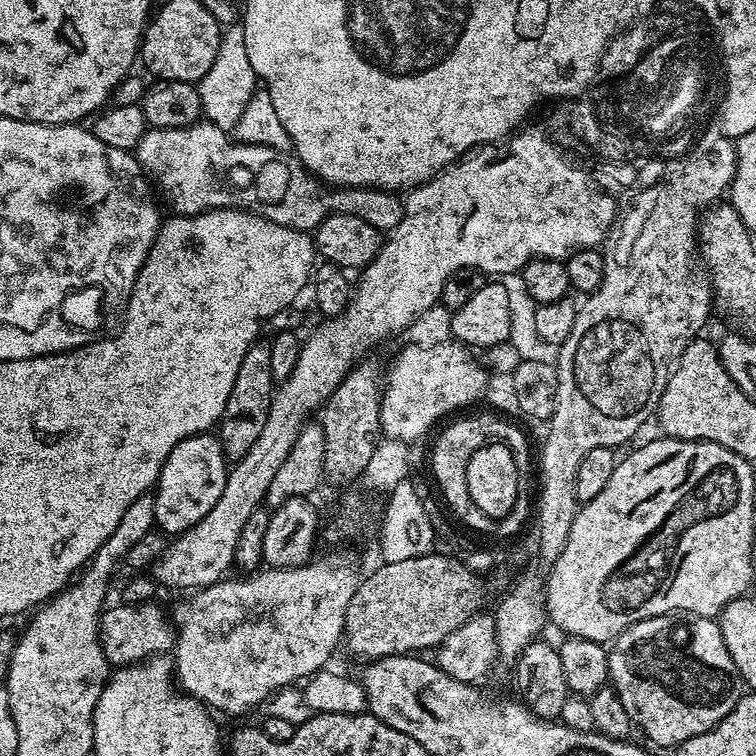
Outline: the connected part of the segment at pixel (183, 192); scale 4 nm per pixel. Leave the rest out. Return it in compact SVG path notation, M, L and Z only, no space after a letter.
M197 122L185 128L148 128L137 142L134 155L154 184L156 179L155 187L160 187L172 199L176 207L173 209L185 216L195 216L209 208L243 208L287 228L311 233L333 212L345 212L368 220L381 234L391 233L404 217L403 199L395 191L333 190L318 182L295 159L287 160L287 155L266 145L233 142L227 131L209 122Z

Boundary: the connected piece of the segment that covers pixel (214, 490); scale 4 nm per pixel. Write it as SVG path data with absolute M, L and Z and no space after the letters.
M201 434L178 442L178 446L170 450L160 471L160 479L154 485L155 527L164 534L179 534L206 518L214 502L222 498L229 471L230 464L224 455L224 448L215 435Z

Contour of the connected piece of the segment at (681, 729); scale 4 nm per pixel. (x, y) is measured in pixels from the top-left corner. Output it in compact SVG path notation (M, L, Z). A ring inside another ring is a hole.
M669 614L666 616L652 616L648 620L640 620L637 624L632 624L627 630L620 633L611 645L608 654L608 675L611 687L616 689L618 698L622 698L622 706L626 706L626 714L630 714L633 725L639 731L641 728L654 743L661 744L662 747L668 748L668 750L675 749L676 745L686 742L686 738L694 738L698 734L710 730L718 722L722 722L722 718L726 714L730 714L730 710L734 710L734 706L740 701L742 695L742 681L738 670L734 666L734 658L730 658L730 650L726 650L726 642L722 642L722 630L719 623L711 616Z

